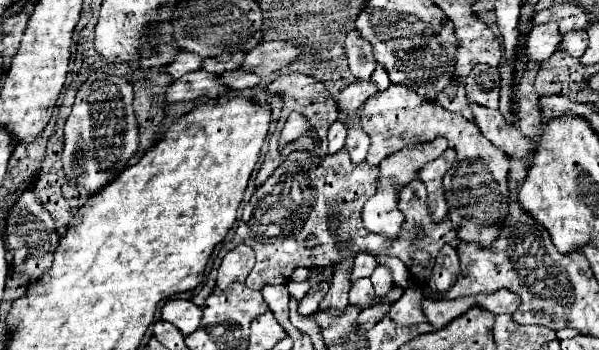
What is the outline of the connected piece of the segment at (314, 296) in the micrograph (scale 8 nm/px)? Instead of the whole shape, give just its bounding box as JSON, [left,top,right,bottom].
[297,281,329,315]

